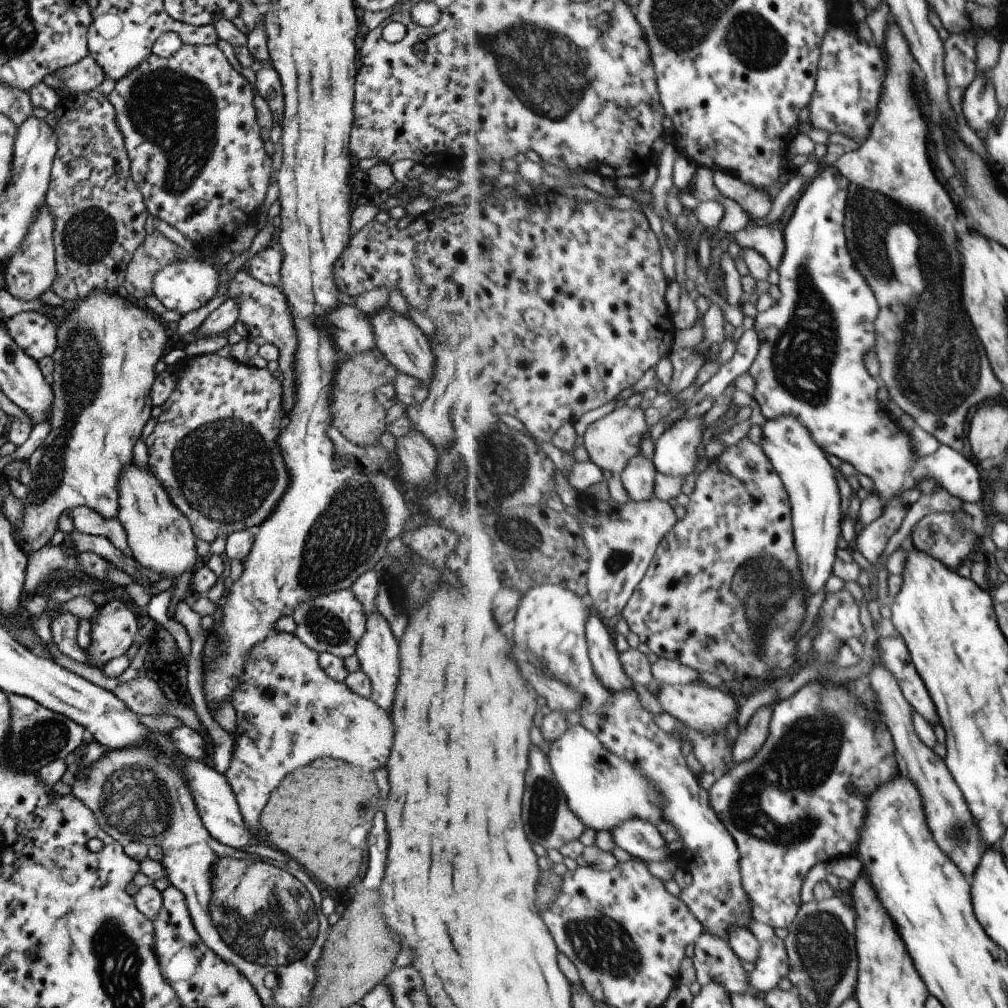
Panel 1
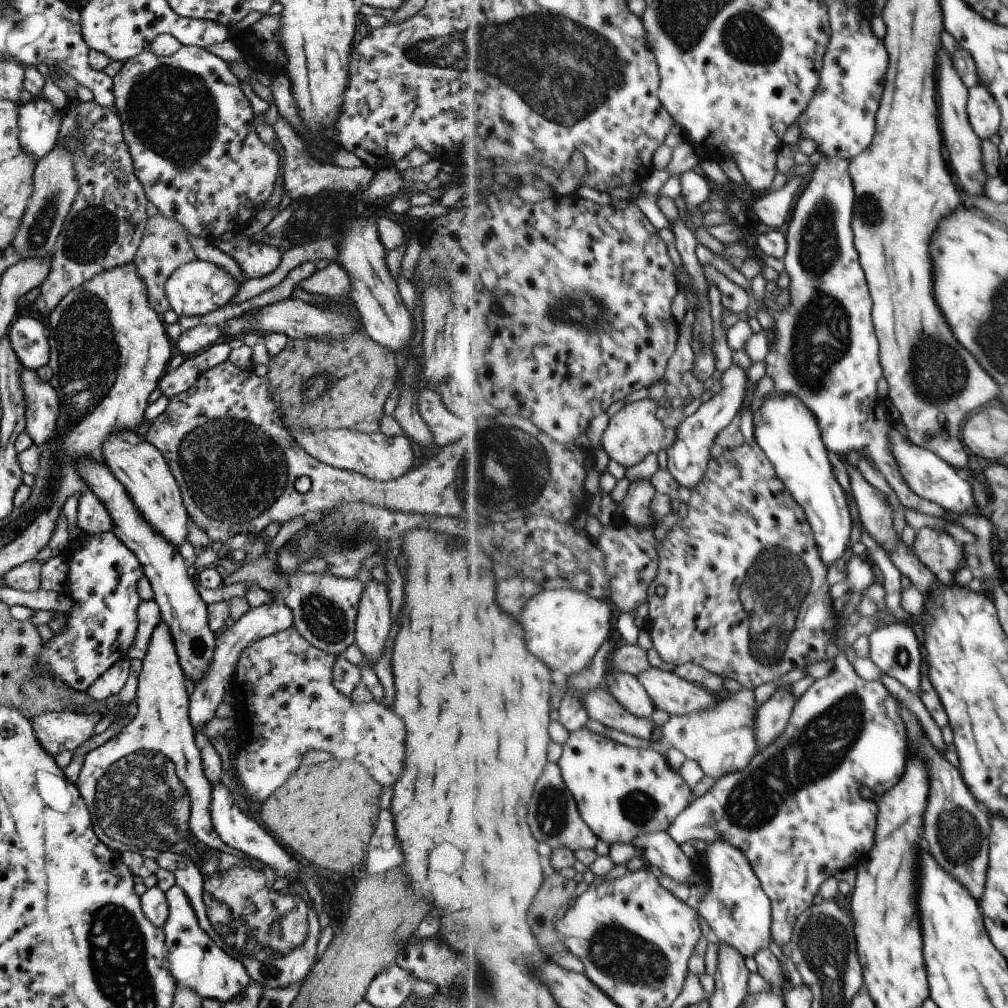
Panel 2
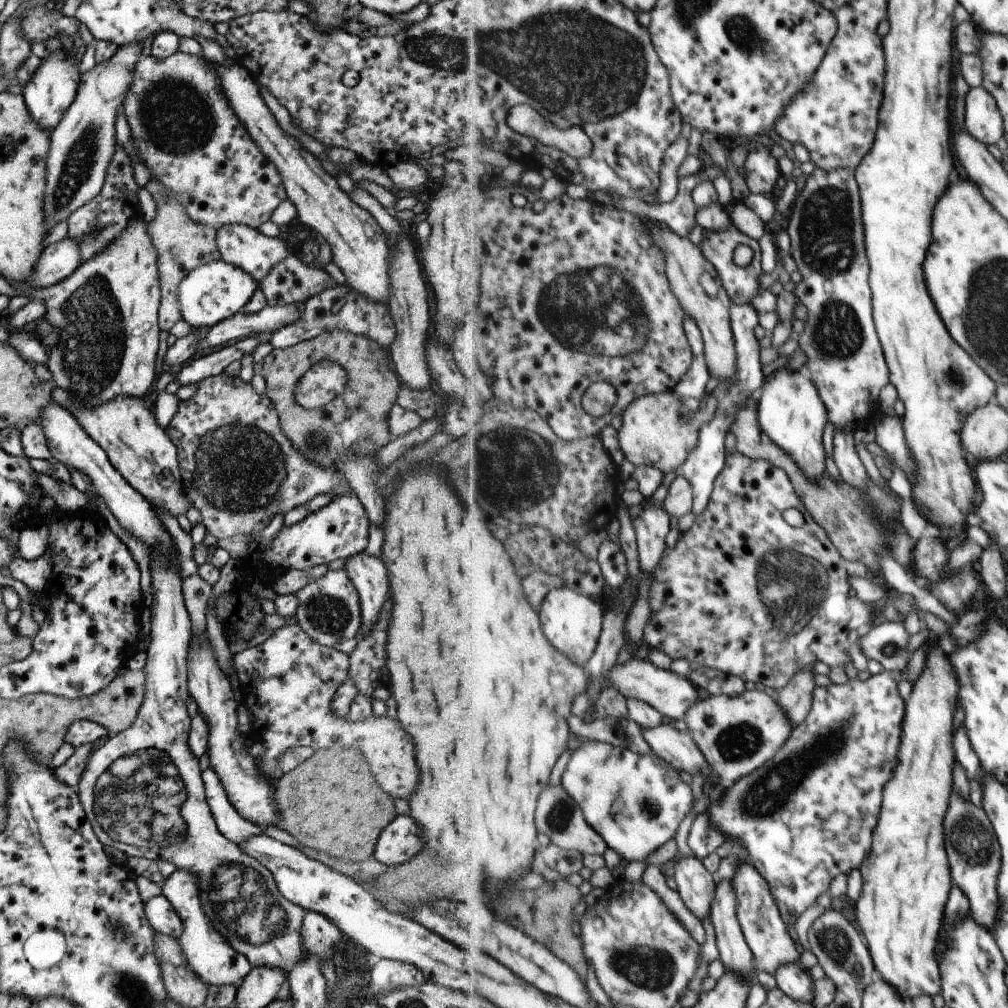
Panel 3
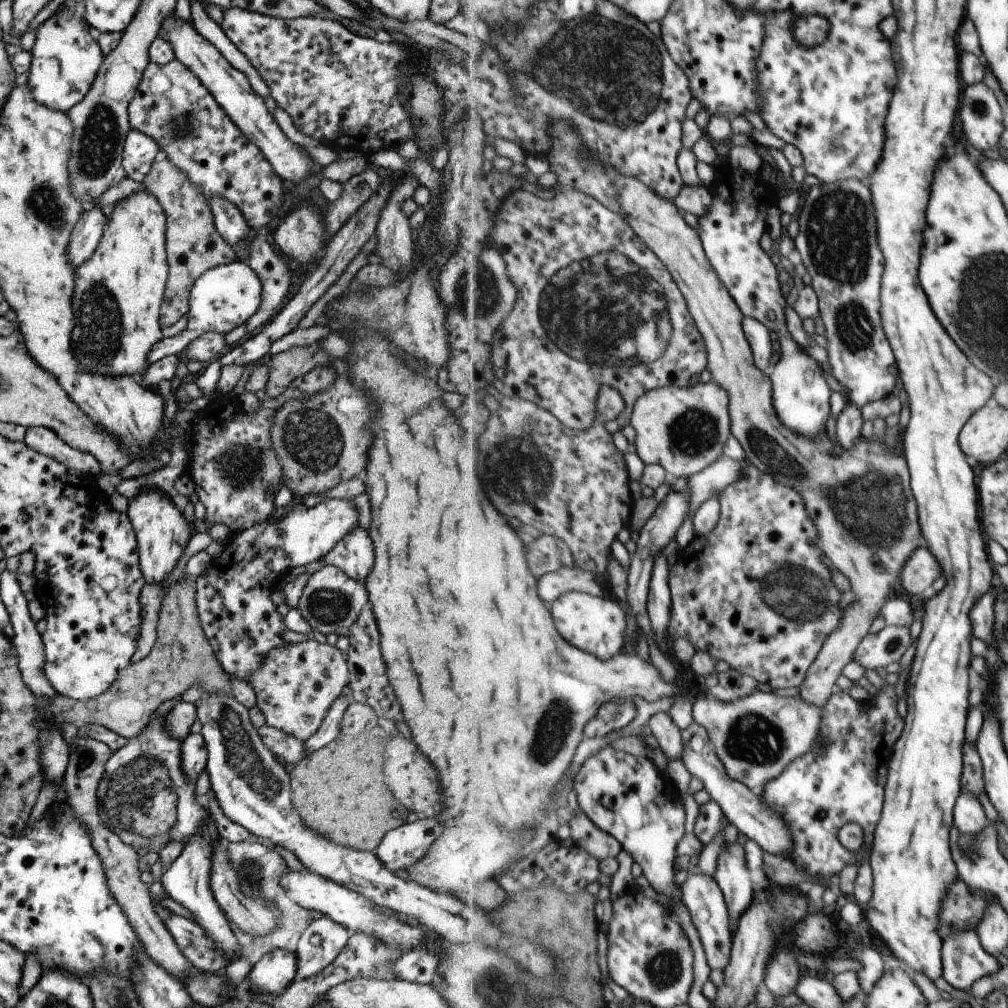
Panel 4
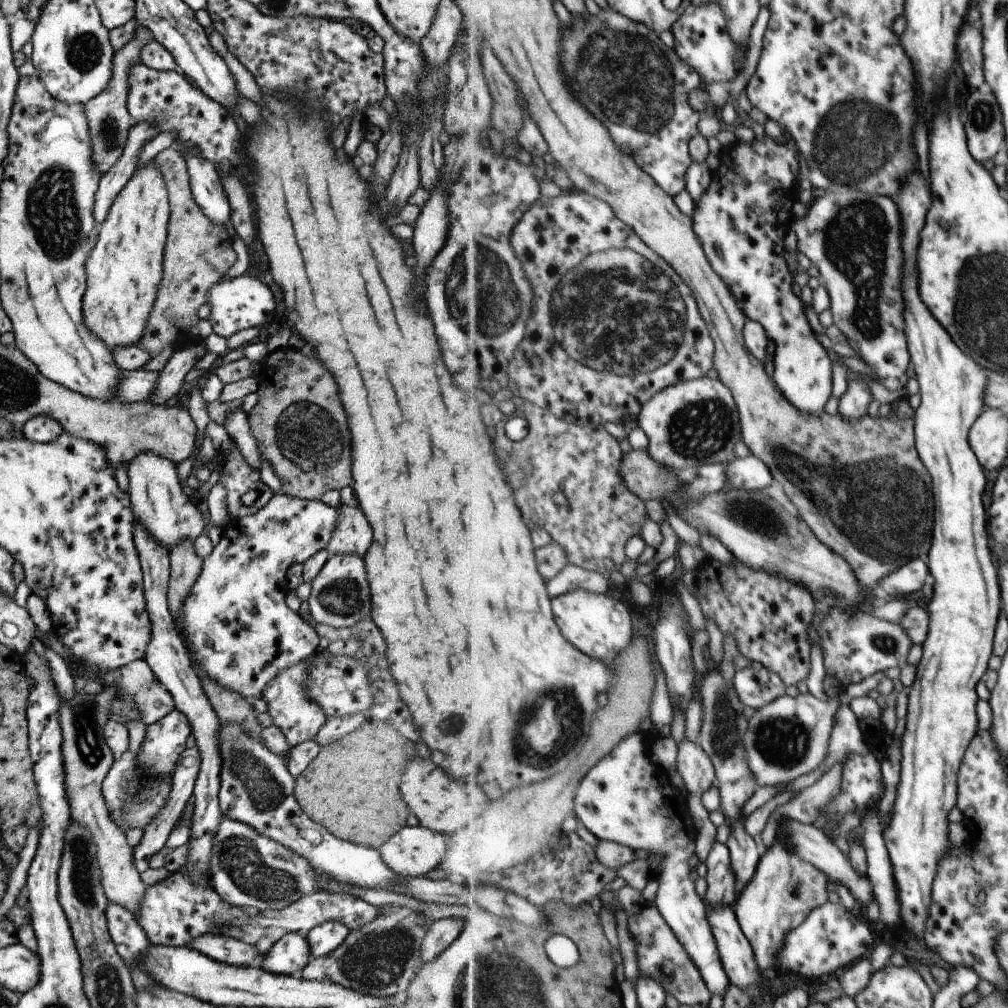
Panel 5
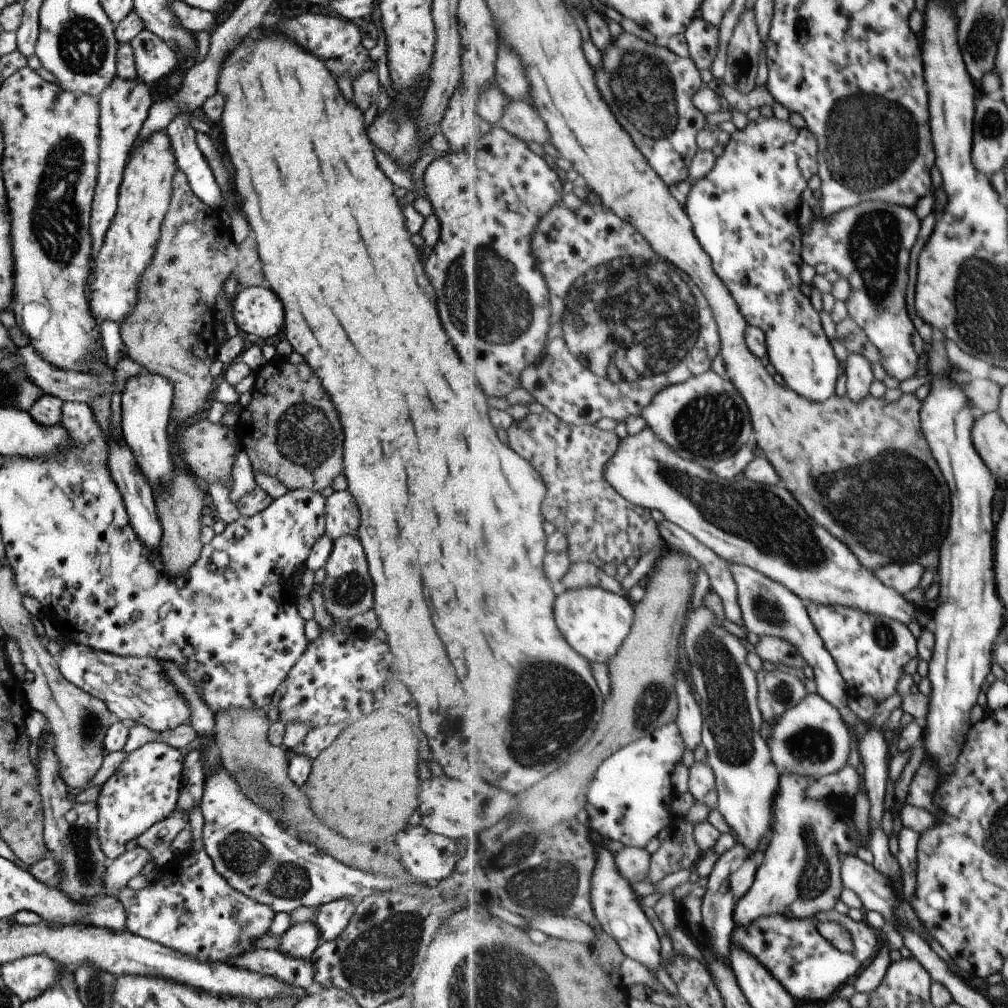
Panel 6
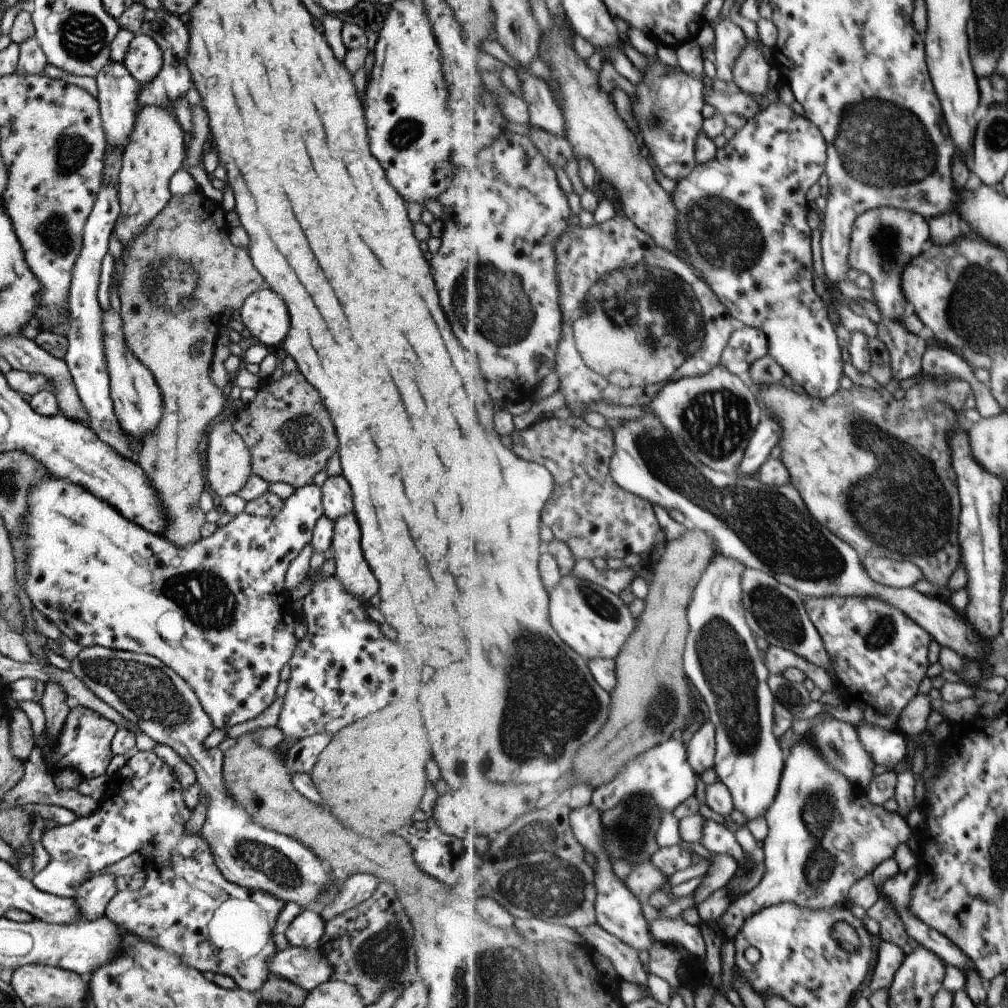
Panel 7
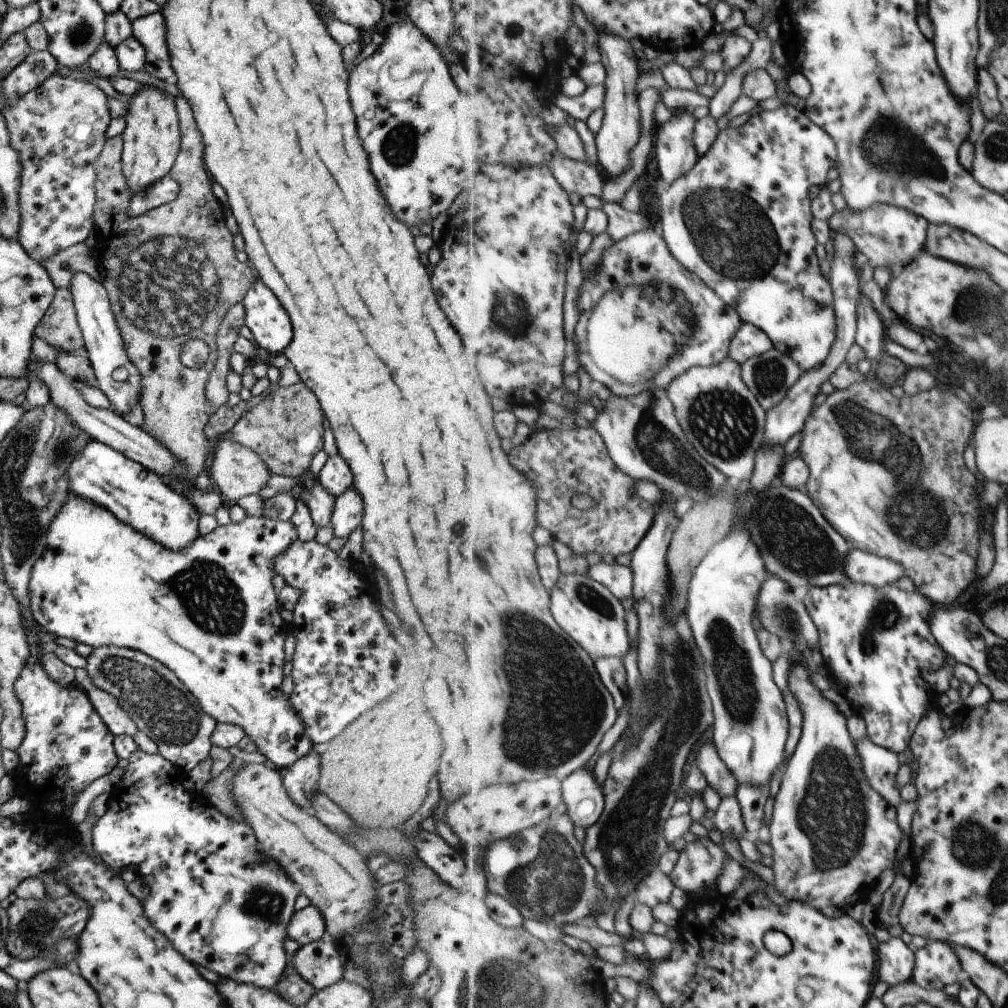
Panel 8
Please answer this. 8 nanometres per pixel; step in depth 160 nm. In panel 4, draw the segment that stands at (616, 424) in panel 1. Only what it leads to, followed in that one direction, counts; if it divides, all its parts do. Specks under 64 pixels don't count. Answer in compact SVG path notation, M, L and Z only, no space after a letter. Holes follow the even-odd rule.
M714 381L693 382L686 387L671 385L653 389L635 403L631 424L637 431L635 450L645 466L659 463L677 479L692 477L717 462L724 454L727 441L733 436L730 393Z

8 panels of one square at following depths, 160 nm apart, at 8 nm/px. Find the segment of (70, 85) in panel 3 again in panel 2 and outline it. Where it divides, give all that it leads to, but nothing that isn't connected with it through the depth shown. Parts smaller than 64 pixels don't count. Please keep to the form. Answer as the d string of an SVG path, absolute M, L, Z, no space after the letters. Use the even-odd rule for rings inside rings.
M41 96L19 105L17 124L18 143L35 162L51 152L59 140L58 110Z

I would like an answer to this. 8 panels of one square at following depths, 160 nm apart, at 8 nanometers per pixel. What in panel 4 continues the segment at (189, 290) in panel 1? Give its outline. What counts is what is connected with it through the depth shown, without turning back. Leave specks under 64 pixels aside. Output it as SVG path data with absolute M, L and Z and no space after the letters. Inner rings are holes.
M235 260L228 265L207 269L195 279L188 296L187 325L171 337L164 337L153 343L147 353L148 364L169 355L178 355L195 338L203 333L214 332L225 335L233 328L245 324L257 310L261 300L261 283L257 275L243 261Z

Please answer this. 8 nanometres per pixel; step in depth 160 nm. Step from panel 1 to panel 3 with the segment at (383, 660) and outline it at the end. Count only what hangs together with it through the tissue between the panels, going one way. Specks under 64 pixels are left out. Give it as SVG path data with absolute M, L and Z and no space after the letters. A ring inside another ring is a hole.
M358 552L345 559L343 570L358 594L360 628L356 638L376 621L382 602L387 596L387 576L380 557Z

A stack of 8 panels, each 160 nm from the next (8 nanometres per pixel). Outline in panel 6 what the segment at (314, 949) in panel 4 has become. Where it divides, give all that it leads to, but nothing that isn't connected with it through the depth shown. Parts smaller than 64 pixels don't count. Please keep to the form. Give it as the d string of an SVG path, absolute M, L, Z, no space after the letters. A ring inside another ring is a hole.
M339 899L318 908L314 924L317 928L319 944L331 942L343 932L343 928L352 918L356 903L357 901L354 900Z

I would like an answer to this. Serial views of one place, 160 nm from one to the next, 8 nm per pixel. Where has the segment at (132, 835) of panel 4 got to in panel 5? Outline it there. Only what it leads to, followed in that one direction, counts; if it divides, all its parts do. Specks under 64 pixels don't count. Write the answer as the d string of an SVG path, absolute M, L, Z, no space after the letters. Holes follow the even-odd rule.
M127 750L119 756L114 756L110 771L101 782L100 792L105 805L109 807L110 818L115 821L114 823L119 829L124 832L131 828L143 830L155 820L155 814L167 802L167 796L171 792L170 784L171 782L160 785L155 776L145 774L139 768L137 756Z

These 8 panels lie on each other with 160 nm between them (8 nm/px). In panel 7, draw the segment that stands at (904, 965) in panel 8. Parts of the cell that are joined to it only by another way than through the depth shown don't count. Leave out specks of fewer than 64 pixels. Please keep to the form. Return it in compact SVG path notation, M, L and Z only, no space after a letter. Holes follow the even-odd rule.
M879 941L875 976L868 982L871 992L882 989L889 989L893 985L893 978L897 970L901 968L906 960L905 952L902 948L887 941Z

